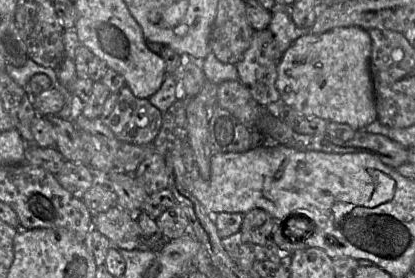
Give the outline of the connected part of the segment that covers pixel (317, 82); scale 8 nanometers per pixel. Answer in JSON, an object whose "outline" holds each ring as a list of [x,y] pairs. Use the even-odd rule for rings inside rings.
{"outline":[[[356,26],[300,36],[283,52],[278,63],[276,88],[281,102],[306,116],[365,130],[377,119],[369,69],[371,48],[368,31]]]}

